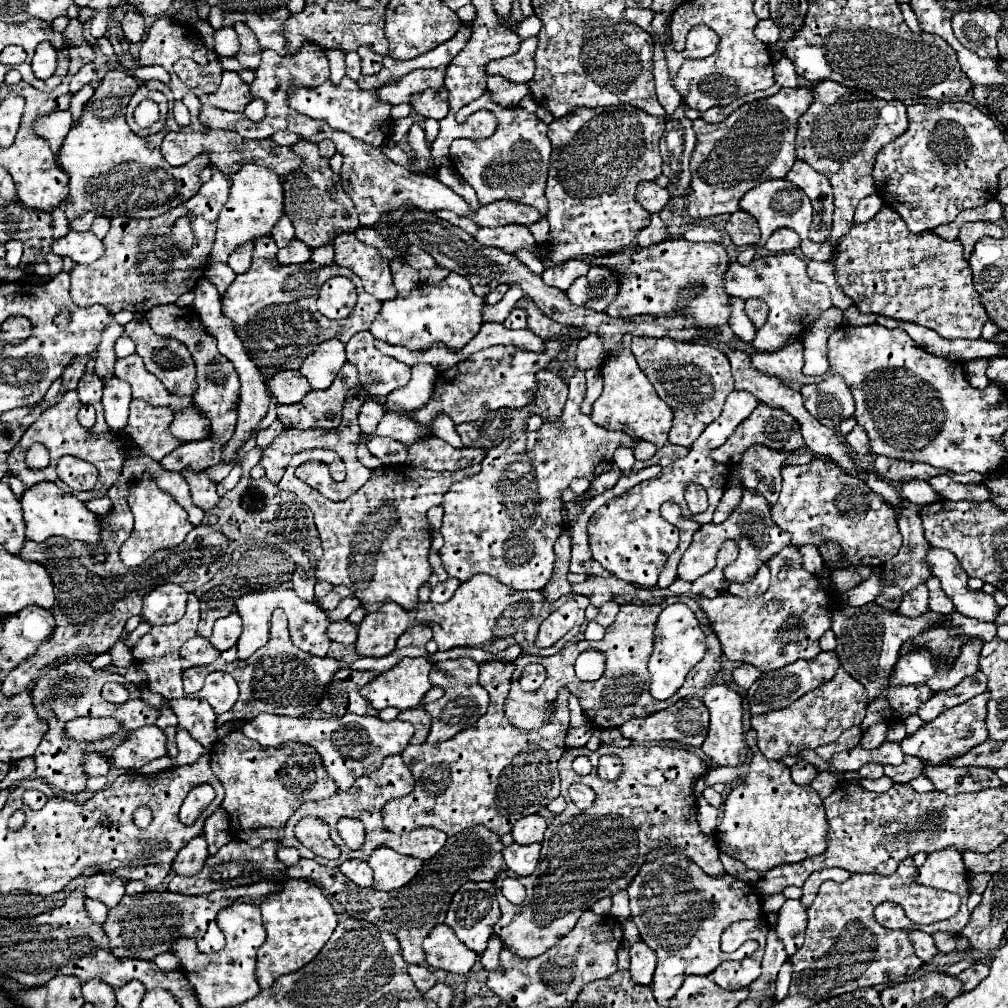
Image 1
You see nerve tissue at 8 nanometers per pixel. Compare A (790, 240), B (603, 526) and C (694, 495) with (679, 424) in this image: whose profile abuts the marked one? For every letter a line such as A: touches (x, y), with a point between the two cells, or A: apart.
A: apart
B: touches (713, 419)
C: apart

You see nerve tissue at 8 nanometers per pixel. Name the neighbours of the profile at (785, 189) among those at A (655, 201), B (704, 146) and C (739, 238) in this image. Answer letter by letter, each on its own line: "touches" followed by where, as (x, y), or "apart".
A: apart
B: touches (757, 185)
C: touches (750, 215)

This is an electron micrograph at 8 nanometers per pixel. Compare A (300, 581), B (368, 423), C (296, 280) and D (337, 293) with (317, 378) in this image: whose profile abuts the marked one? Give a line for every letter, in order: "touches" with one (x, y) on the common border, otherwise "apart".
A: apart
B: apart
C: touches (318, 346)
D: apart

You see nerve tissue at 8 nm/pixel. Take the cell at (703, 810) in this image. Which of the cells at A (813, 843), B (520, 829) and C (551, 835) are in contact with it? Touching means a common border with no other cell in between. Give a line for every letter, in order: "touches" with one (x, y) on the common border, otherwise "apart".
A: touches (718, 822)
B: apart
C: touches (698, 822)

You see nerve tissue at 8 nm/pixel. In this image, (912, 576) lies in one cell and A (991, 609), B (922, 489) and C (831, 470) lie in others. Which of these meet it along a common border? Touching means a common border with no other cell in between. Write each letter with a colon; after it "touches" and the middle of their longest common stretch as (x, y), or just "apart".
A: touches (927, 561)
B: touches (912, 503)
C: touches (901, 540)

